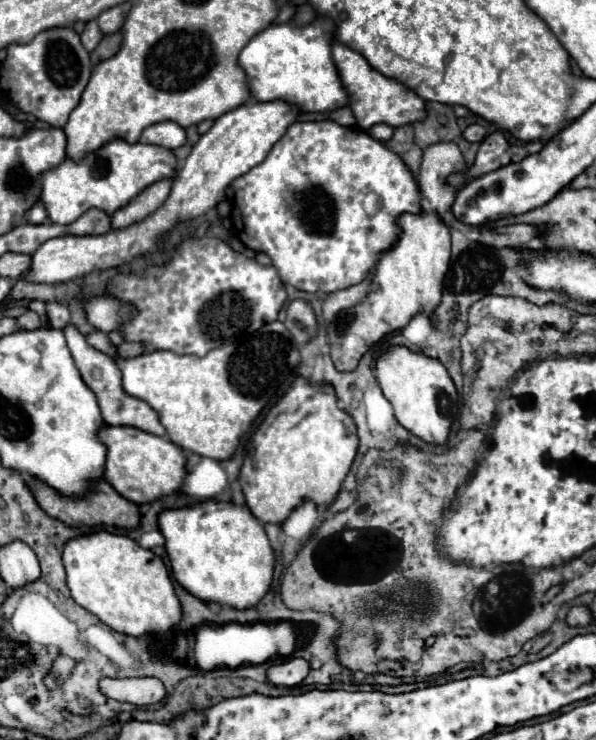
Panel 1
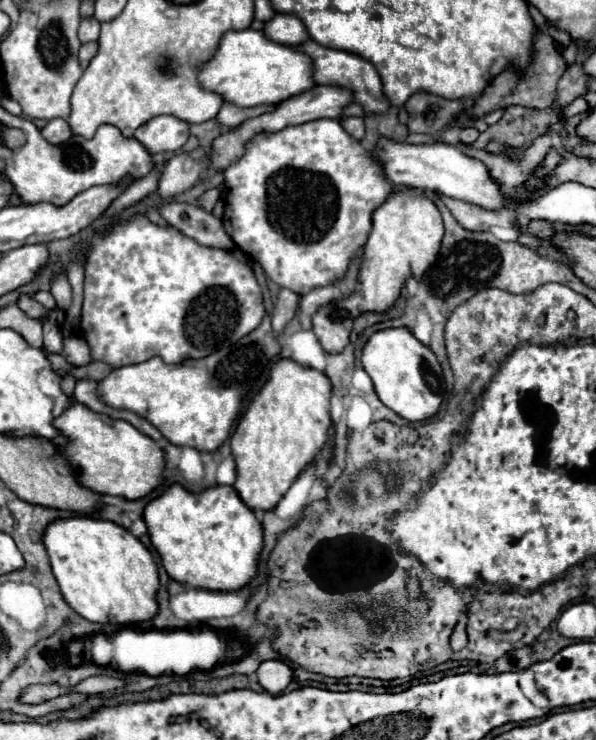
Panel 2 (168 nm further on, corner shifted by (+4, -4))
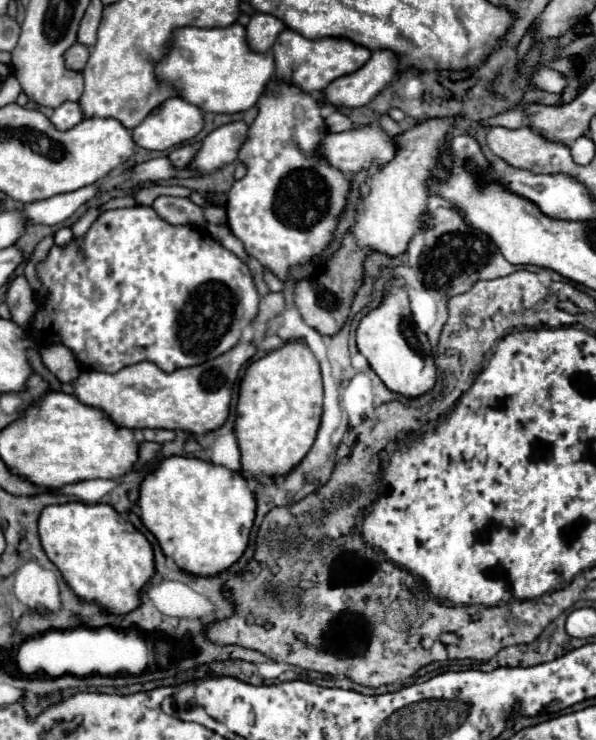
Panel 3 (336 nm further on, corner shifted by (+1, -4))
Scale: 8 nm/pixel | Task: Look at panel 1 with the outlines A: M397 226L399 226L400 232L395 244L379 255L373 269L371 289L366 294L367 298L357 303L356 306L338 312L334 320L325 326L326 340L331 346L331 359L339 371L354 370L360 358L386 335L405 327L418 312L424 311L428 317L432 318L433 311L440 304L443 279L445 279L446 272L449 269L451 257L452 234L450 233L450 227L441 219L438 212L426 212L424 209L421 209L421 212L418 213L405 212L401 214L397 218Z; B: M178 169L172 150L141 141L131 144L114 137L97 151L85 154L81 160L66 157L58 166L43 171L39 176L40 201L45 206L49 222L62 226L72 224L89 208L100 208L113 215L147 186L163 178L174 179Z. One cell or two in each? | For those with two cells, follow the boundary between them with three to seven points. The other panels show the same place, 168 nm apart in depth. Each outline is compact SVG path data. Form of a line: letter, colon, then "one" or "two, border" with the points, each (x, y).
A: one
B: one

